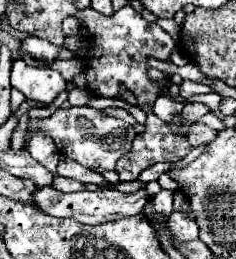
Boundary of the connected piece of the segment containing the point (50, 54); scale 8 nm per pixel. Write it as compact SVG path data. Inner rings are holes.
M28 36L22 46L20 46L20 56L22 54L30 54L34 60L40 62L52 62L58 58L58 52L62 48L54 46L52 42L48 42L46 38L36 38L36 36Z

